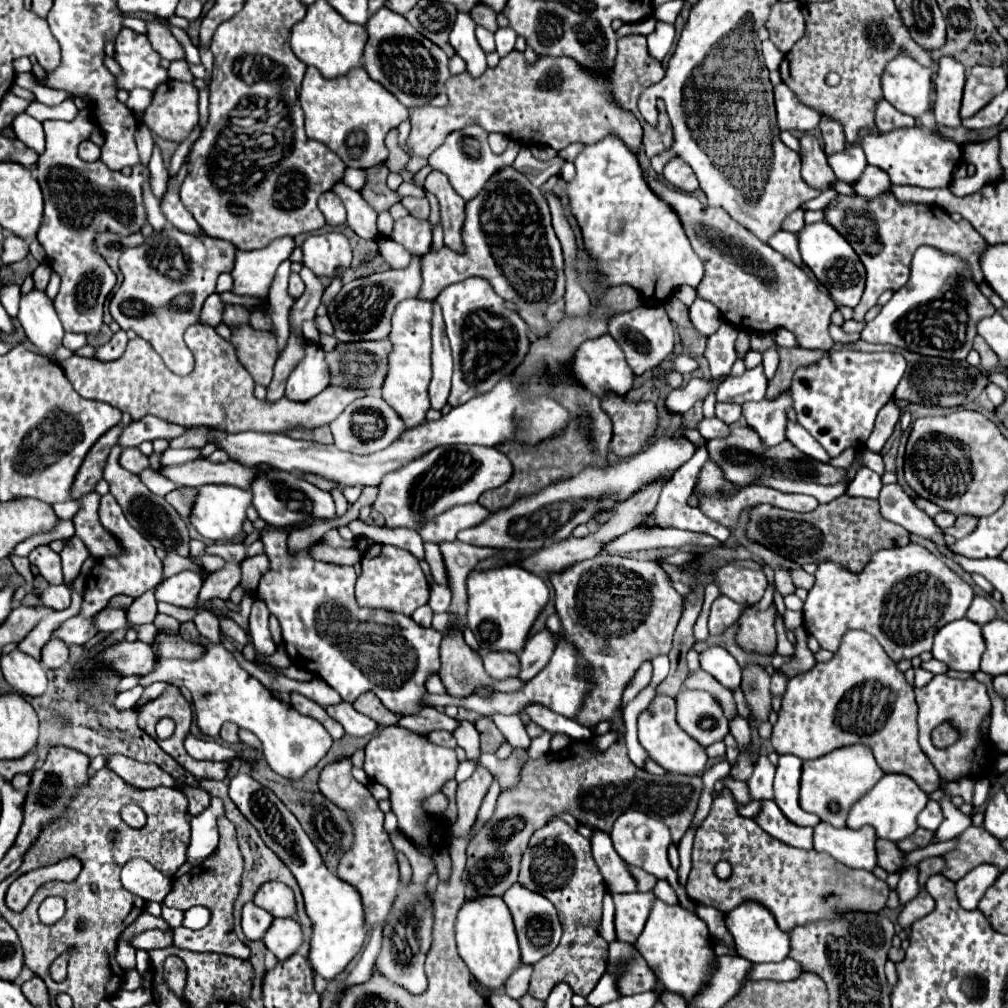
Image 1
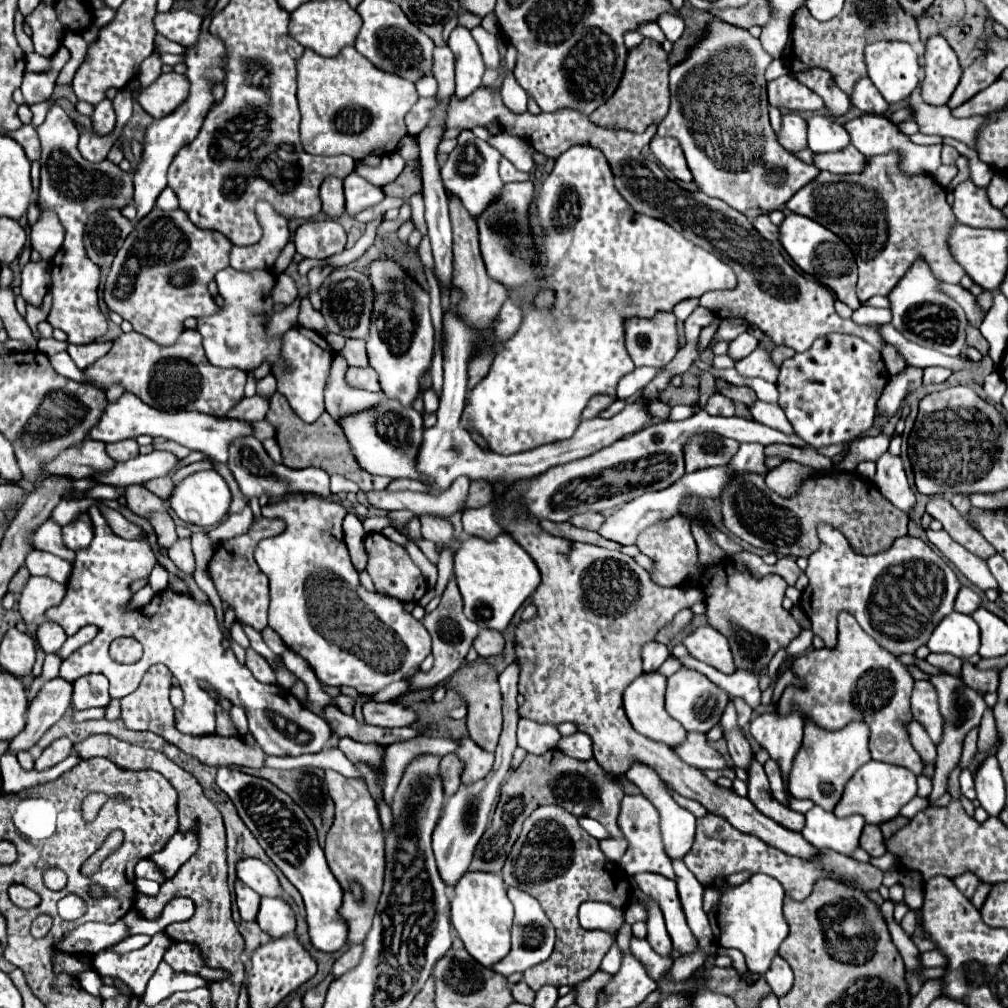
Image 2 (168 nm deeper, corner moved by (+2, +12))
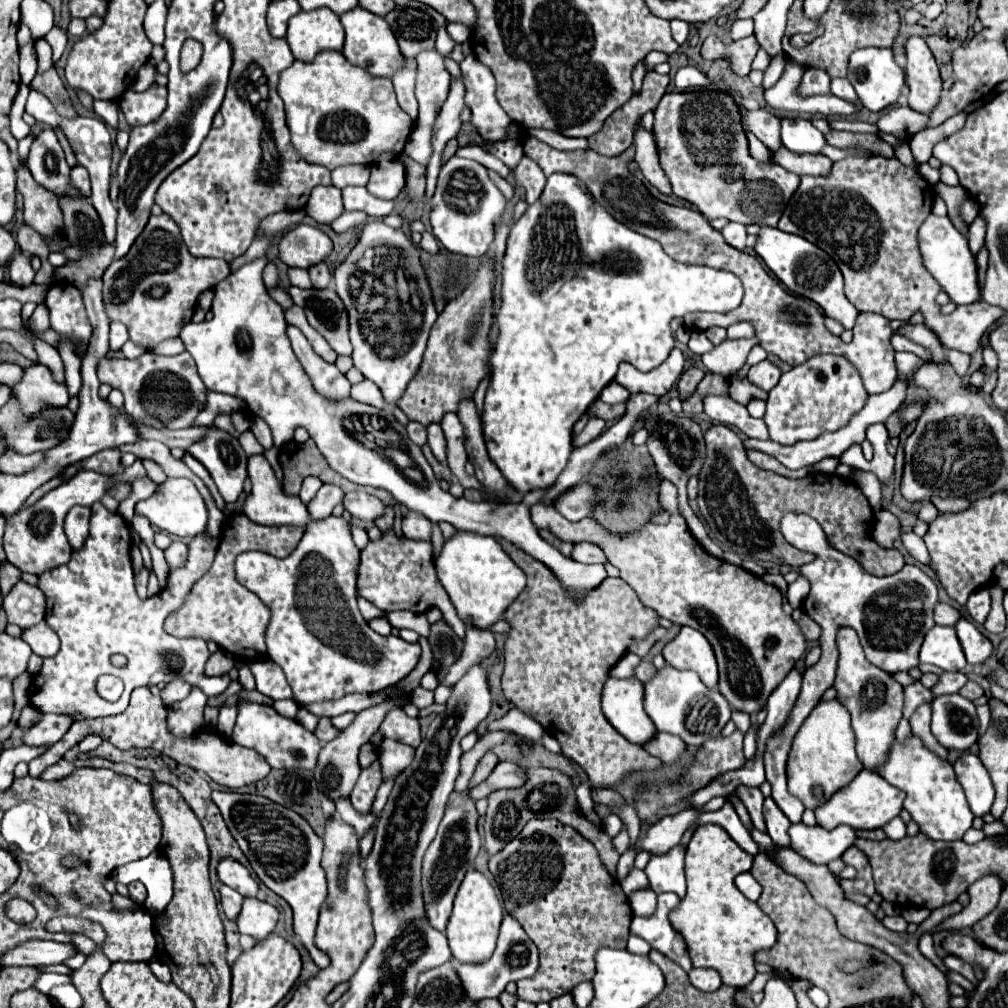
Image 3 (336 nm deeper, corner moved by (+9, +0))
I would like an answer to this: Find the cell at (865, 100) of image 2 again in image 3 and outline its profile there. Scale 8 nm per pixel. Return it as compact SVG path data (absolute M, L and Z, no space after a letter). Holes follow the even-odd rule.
M832 78L832 82L830 82L830 92L832 92L834 96L842 98L842 100L848 100L848 102L854 102L856 106L860 106L856 92L854 92L852 84L850 84L846 78Z

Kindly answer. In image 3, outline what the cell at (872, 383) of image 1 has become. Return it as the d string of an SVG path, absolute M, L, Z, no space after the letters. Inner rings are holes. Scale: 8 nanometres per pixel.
M828 354L814 356L782 374L778 386L770 390L764 422L772 442L792 446L802 440L814 440L822 432L834 432L842 428L850 416L864 406L866 398L868 394L862 386L862 378L846 358Z

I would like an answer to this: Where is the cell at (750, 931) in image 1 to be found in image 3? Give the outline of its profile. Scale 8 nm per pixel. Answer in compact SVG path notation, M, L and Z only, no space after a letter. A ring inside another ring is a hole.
M698 826L684 858L688 894L678 908L668 914L672 928L686 940L692 966L712 968L720 974L724 984L736 988L748 986L756 976L754 952L760 948L772 948L776 942L776 928L772 920L734 884L738 874L750 872L752 860L754 858L746 854L722 826Z

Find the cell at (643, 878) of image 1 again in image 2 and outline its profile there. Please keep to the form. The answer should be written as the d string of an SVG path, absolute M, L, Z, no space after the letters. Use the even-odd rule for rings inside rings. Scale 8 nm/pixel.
M551 750L541 756L527 754L521 766L509 776L509 780L501 788L501 798L497 804L497 810L493 814L493 822L483 834L483 840L479 840L479 848L475 848L475 856L469 864L471 872L493 872L501 874L503 864L519 838L523 820L539 806L545 804L561 804L565 810L569 810L573 816L587 816L605 826L605 830L611 834L611 838L621 838L623 834L617 828L617 808L621 798L625 796L623 778L611 776L609 772L603 772L599 768L599 762L595 758L581 762L571 756L567 756L561 750Z

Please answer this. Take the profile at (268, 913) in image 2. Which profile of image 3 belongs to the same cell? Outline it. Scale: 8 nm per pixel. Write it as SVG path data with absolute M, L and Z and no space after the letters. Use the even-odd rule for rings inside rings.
M244 898L242 910L236 918L238 930L256 940L264 940L268 934L272 934L276 922L278 910L272 904L258 898Z

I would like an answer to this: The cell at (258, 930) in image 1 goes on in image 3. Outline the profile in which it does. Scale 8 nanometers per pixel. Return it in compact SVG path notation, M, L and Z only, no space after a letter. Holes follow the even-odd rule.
M220 886L220 904L222 904L222 910L224 910L224 914L230 918L230 920L234 920L238 914L240 914L240 908L242 908L242 896L236 892L236 890L232 890L232 888L228 888L228 886Z

